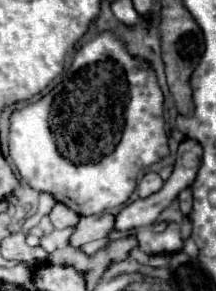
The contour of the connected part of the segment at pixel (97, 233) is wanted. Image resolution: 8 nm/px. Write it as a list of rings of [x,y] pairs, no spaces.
[[[113,213],[81,217],[75,233],[71,235],[69,245],[71,247],[81,247],[83,243],[95,241],[95,239],[103,239],[113,231],[113,225],[115,225],[115,215]]]

